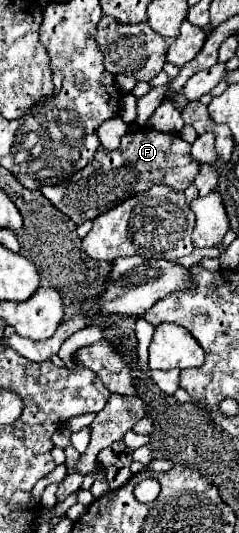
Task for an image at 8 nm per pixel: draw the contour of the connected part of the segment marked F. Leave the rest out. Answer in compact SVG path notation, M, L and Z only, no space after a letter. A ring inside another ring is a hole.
M147 126L133 128L123 136L117 150L97 148L93 160L75 172L71 178L55 186L41 186L41 194L75 224L93 220L99 214L115 208L123 200L139 194L153 184L167 184L175 190L185 190L199 172L199 162L191 156L191 144L181 140L179 134L155 132Z

